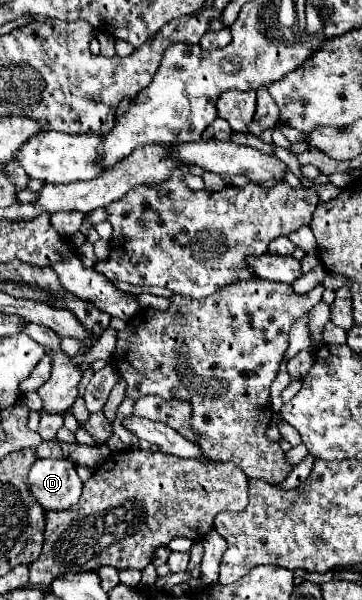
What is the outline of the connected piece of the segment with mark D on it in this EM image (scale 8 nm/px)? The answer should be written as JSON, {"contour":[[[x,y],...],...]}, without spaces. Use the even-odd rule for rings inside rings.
{"contour":[[[36,459],[28,473],[28,485],[46,511],[68,509],[82,493],[76,465],[68,459]]]}

